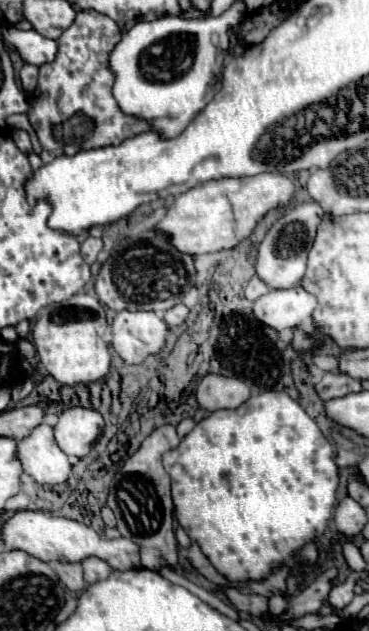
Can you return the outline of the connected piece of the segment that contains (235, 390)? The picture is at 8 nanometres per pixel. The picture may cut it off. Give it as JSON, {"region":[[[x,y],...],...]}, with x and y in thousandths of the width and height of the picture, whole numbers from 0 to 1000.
{"region":[[[566,591],[534,613],[534,639],[561,651],[637,648],[675,632],[675,613],[648,597]]]}

